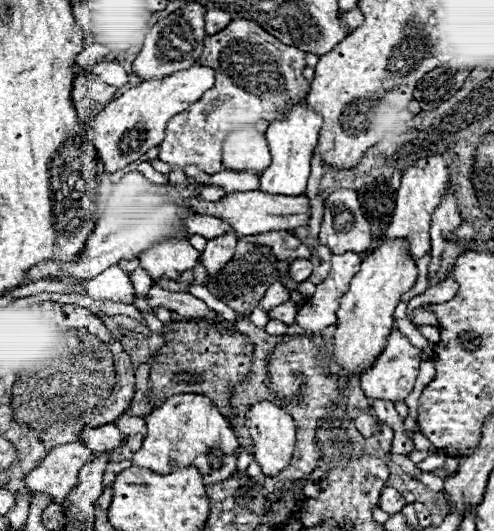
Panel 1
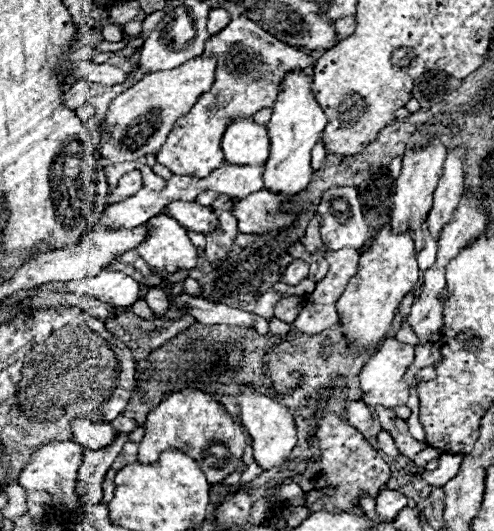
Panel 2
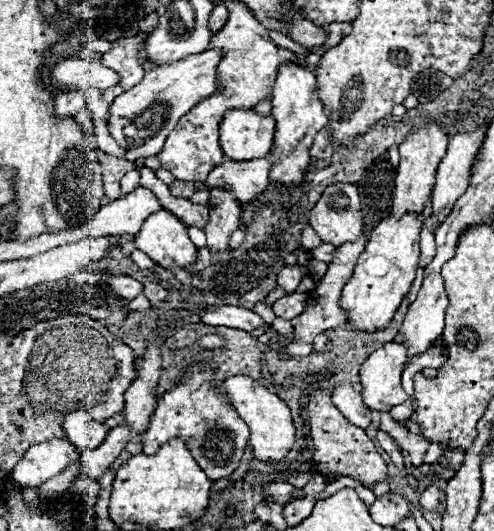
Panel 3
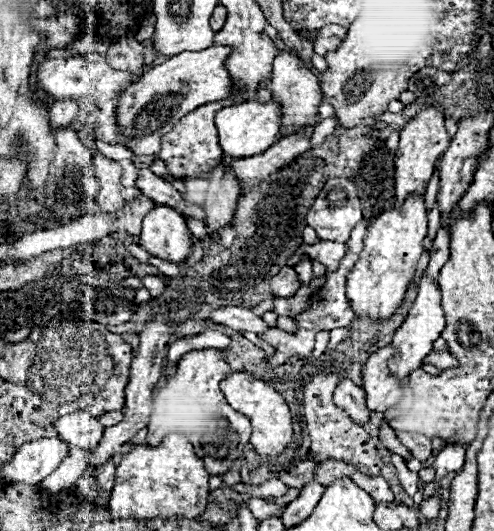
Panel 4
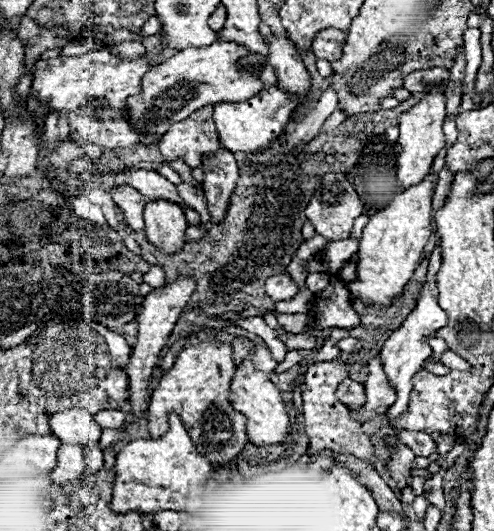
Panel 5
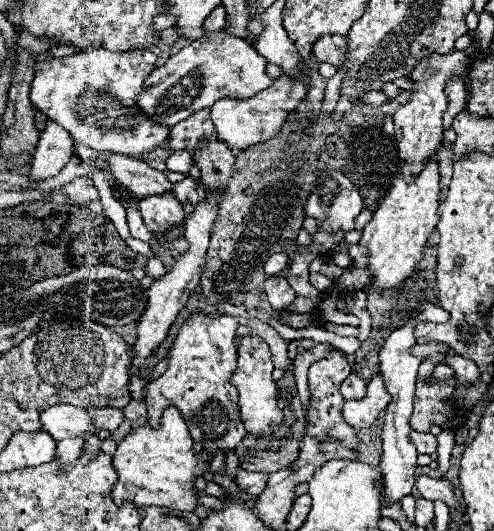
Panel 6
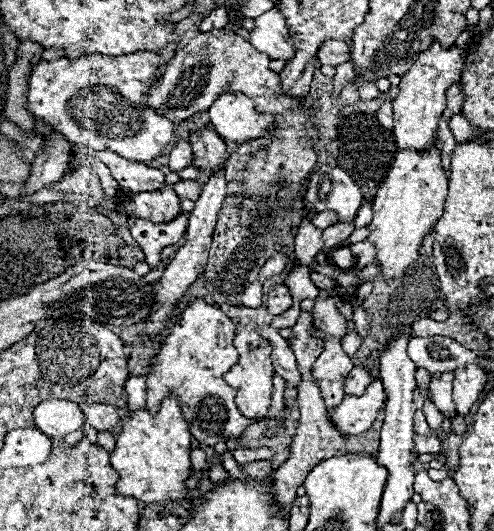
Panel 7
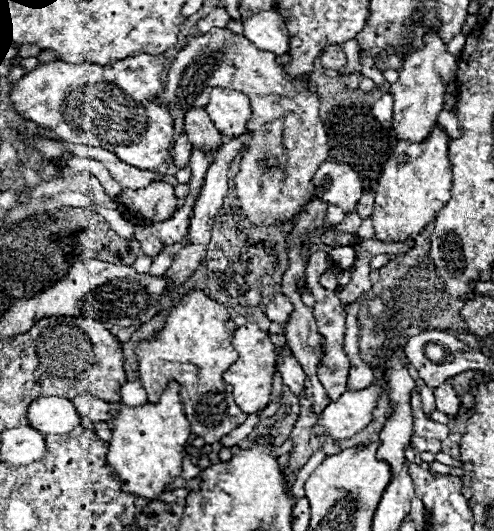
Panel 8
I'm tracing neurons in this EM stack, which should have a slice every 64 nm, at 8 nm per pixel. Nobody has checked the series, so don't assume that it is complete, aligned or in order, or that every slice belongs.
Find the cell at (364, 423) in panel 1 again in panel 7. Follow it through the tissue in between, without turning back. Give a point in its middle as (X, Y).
(356, 382)

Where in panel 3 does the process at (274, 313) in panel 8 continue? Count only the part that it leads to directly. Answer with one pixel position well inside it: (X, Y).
(290, 277)

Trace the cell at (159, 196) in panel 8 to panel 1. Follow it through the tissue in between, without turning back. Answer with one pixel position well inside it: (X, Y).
(167, 262)

